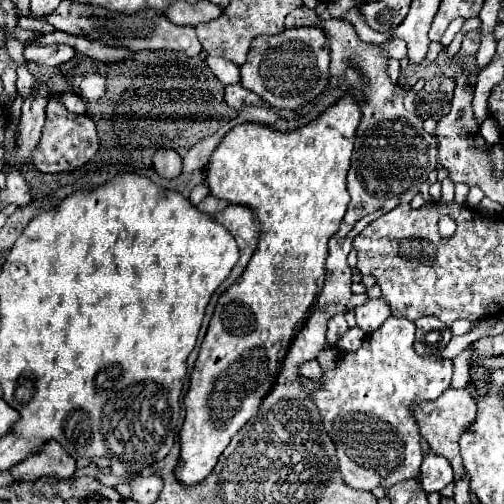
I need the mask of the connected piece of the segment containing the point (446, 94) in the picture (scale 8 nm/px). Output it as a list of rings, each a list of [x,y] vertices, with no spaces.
[[[447,76],[427,80],[423,90],[417,92],[417,96],[415,96],[417,114],[423,120],[427,120],[427,118],[433,118],[433,120],[443,118],[447,114],[447,110],[451,108],[453,88],[455,88],[455,80],[447,78]]]

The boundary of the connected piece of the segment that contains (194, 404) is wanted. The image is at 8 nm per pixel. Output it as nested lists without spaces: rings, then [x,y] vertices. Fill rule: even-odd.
[[[345,96],[317,120],[293,132],[275,132],[257,124],[235,126],[211,156],[205,178],[209,192],[215,198],[251,208],[261,226],[261,236],[241,278],[219,298],[191,372],[191,386],[183,400],[187,416],[181,428],[181,458],[175,468],[177,480],[185,486],[195,486],[211,474],[231,438],[259,410],[261,400],[275,384],[279,366],[297,330],[307,320],[305,314],[323,288],[327,242],[337,232],[349,204],[345,178],[359,118],[359,104]]]

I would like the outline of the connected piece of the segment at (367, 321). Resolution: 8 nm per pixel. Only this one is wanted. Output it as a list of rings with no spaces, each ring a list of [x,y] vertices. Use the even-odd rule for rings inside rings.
[[[371,298],[367,304],[355,308],[355,316],[357,316],[359,328],[371,334],[391,316],[391,308],[383,298],[375,298],[375,300]]]

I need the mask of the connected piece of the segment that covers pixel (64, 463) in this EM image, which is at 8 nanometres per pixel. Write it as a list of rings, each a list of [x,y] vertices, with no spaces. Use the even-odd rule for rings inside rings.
[[[51,440],[41,452],[15,464],[9,472],[15,480],[37,480],[43,476],[57,476],[65,480],[75,472],[75,458],[71,458],[55,440]]]

